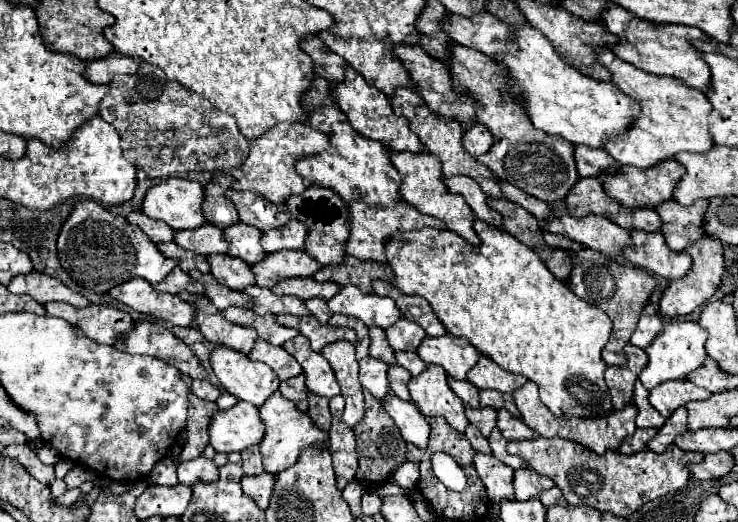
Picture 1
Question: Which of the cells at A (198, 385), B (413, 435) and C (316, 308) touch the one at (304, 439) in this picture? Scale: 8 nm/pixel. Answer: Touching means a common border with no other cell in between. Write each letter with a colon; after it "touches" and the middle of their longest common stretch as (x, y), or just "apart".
A: apart
B: apart
C: apart

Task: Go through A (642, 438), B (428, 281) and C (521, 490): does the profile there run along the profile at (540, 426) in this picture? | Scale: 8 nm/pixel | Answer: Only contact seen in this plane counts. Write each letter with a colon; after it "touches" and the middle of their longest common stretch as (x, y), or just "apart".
A: touches (626, 437)
B: touches (563, 415)
C: apart

